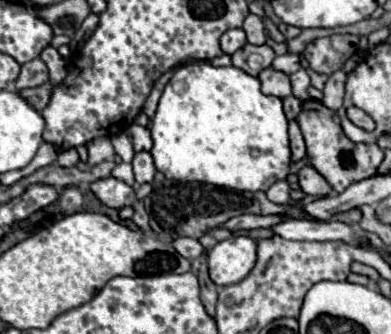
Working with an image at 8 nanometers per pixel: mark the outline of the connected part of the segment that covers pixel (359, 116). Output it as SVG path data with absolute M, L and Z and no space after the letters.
M351 107L351 121L353 121L357 127L365 129L365 131L371 131L371 129L375 127L373 119L371 119L365 111L361 111L361 109L357 109L357 107Z

